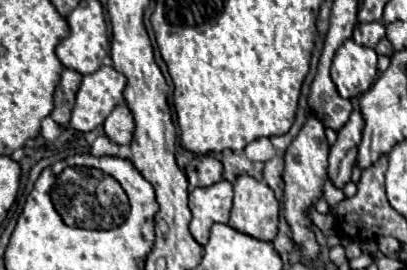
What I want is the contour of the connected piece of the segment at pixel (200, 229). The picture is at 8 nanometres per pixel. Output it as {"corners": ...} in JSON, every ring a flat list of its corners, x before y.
{"corners":[[219,180,205,188,193,188,189,192,189,208,193,220,189,230,199,244,209,240,209,230,215,222,227,222,233,202,233,186,227,180]]}

